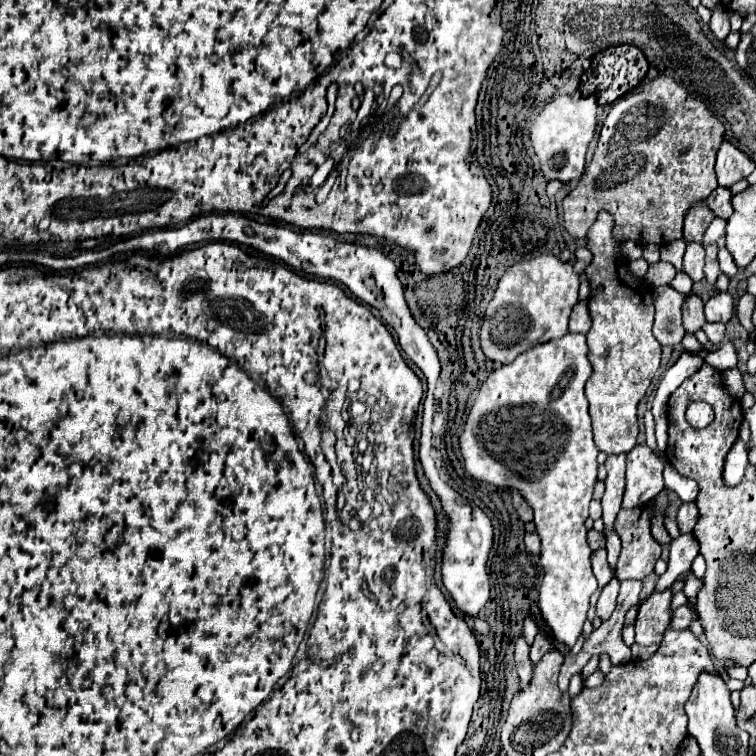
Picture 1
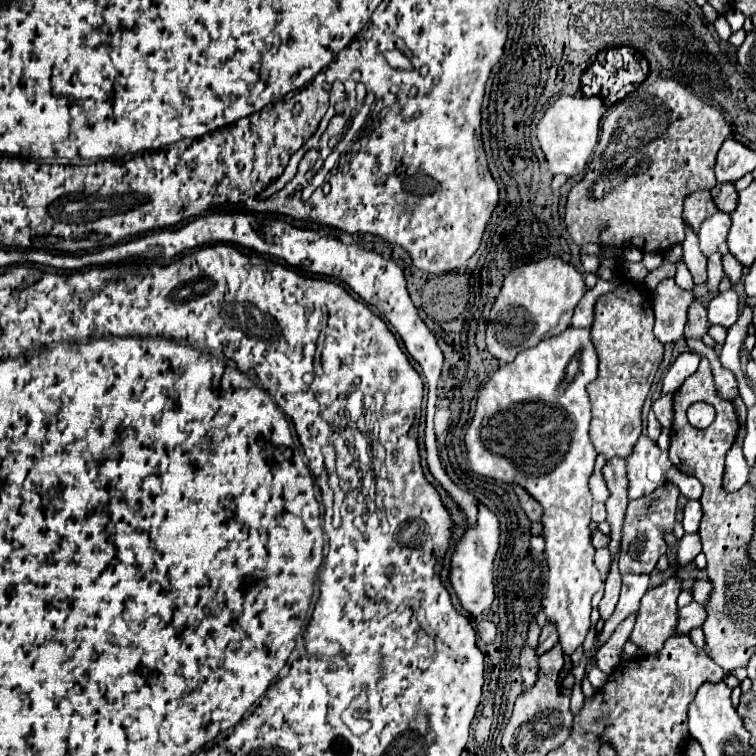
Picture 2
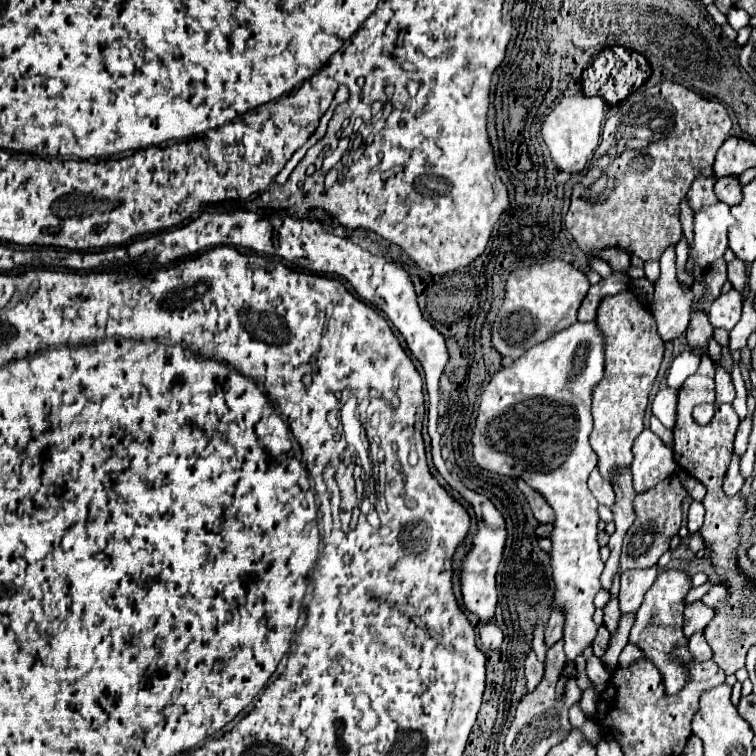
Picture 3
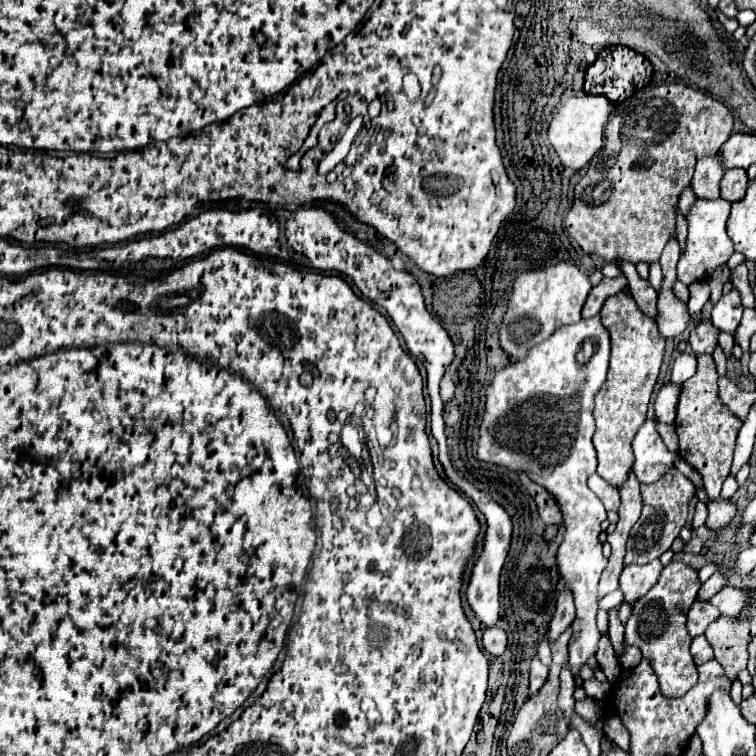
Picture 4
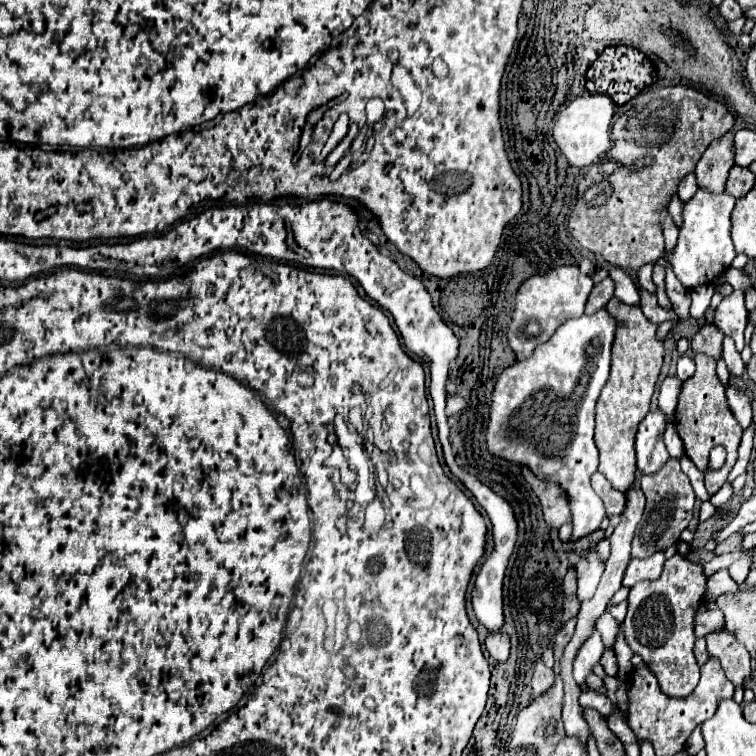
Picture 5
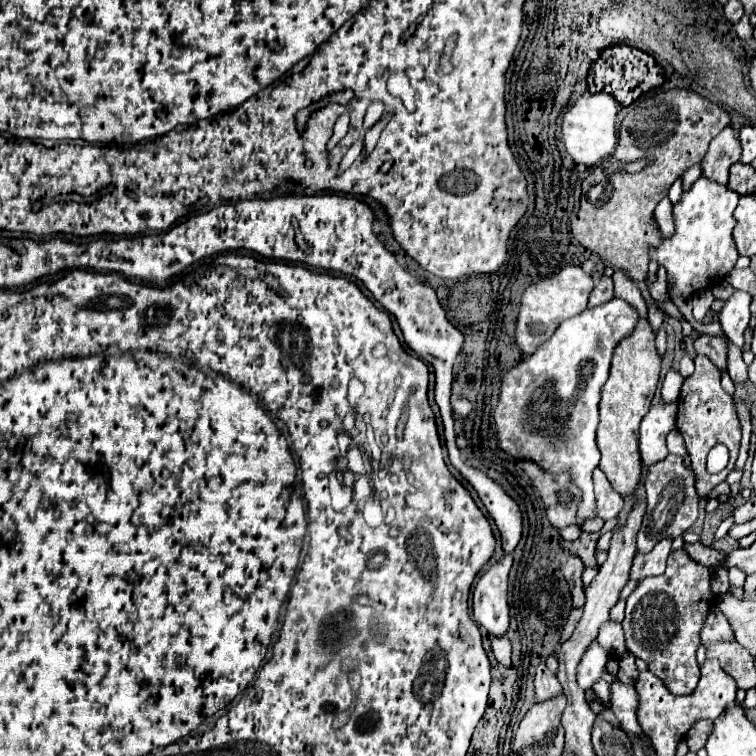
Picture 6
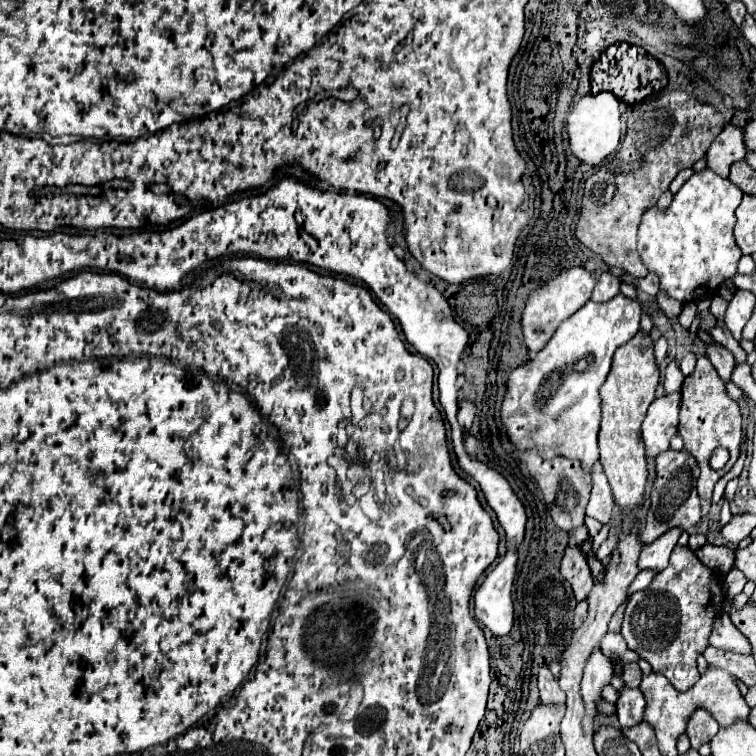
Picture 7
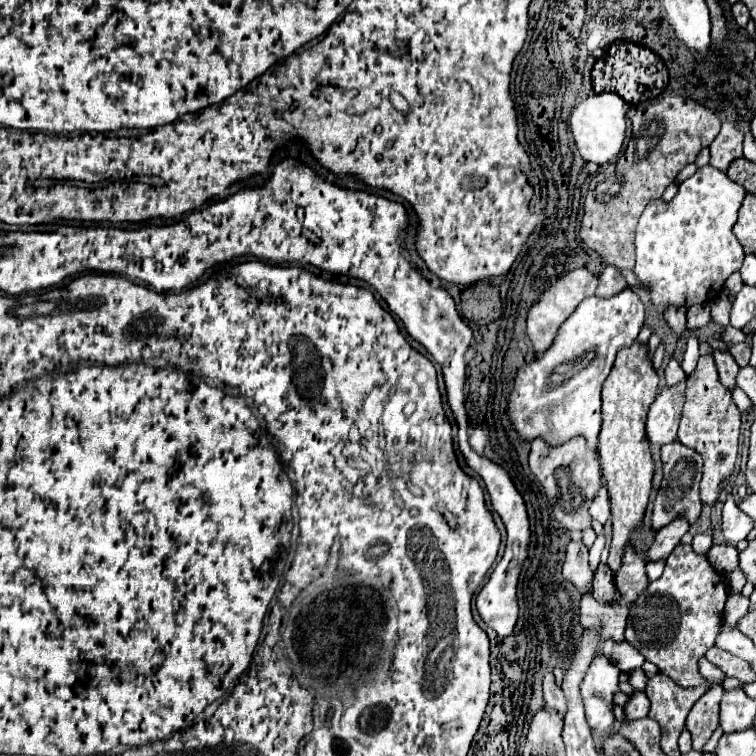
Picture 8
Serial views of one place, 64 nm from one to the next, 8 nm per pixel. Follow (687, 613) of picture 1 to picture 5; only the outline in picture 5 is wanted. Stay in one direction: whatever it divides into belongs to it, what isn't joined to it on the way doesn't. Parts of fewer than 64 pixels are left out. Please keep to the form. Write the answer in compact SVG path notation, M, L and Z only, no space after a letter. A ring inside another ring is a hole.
M704 602L704 608L700 608L700 616L696 616L696 636L706 638L720 628L724 628L724 614L720 612L720 608L716 608L714 602Z

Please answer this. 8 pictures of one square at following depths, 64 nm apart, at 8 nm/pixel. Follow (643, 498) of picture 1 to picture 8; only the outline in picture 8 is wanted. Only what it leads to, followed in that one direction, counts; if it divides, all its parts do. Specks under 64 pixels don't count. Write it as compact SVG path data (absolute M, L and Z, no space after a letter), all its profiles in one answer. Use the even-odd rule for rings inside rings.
M686 380L666 386L654 400L646 420L646 436L652 444L666 444L676 438L676 428L680 422L680 412L684 406Z

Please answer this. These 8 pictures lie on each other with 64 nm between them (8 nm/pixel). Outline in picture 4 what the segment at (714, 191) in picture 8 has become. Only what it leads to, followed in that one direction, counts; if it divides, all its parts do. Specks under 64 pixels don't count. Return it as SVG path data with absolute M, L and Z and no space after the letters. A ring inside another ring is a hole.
M696 198L694 200L694 204L692 204L688 216L686 216L686 220L688 220L686 246L680 252L680 260L678 260L678 266L676 266L676 274L678 274L678 280L682 284L690 286L692 282L702 280L704 276L708 276L708 270L718 270L734 254L732 240L726 234L728 216L730 216L730 202L724 200L724 198L716 198L716 200Z

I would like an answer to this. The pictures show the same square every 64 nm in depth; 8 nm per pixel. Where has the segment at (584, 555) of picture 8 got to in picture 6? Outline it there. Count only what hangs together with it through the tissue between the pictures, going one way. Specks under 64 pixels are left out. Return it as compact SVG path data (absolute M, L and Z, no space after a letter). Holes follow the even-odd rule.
M568 554L568 560L566 560L566 564L562 566L562 574L564 574L564 578L566 578L568 584L570 584L574 608L582 606L584 600L586 600L586 594L584 594L584 582L582 582L582 572L584 572L582 560L580 560L578 556L574 556L574 554Z

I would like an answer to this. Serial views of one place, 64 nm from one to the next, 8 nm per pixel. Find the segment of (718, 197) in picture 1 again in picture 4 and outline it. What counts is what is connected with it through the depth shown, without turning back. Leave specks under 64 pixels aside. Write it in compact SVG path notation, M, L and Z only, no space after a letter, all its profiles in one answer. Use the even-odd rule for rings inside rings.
M732 168L724 174L724 182L720 182L720 196L724 200L736 202L742 200L748 188L748 174L744 168Z

